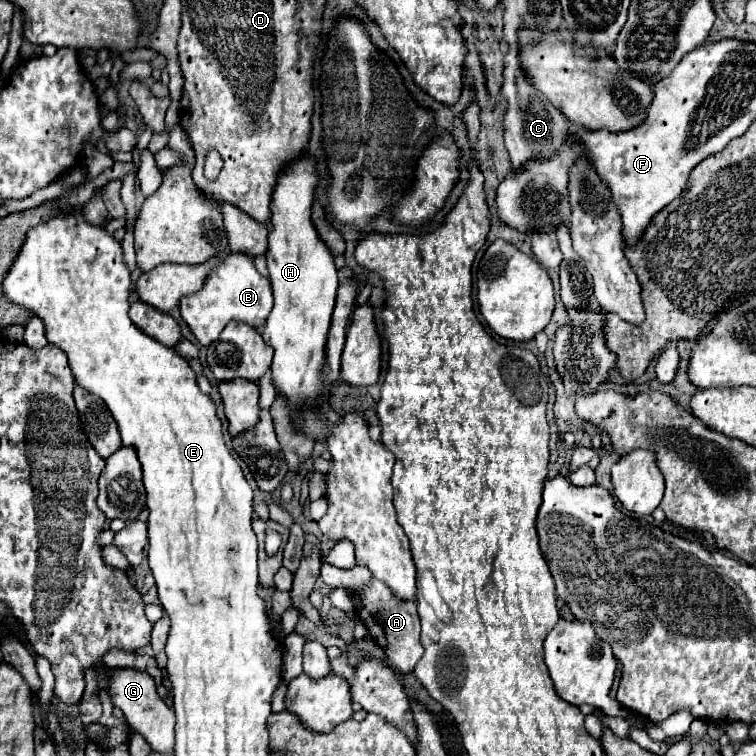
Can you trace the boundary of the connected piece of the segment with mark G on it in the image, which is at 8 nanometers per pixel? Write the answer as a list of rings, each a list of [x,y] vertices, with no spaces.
[[[114,668],[108,674],[108,696],[116,708],[124,712],[126,722],[134,732],[140,732],[156,752],[172,754],[175,746],[175,713],[164,704],[164,700],[156,694],[156,684],[148,672],[136,668]]]

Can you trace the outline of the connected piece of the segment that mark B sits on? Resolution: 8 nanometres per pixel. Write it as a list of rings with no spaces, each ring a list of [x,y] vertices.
[[[230,252],[226,258],[222,258],[220,264],[210,270],[208,278],[204,280],[204,286],[198,292],[188,294],[180,300],[180,316],[202,346],[214,342],[230,320],[238,320],[254,328],[262,326],[270,314],[270,308],[272,286],[268,278],[258,274],[252,258],[244,252]]]

